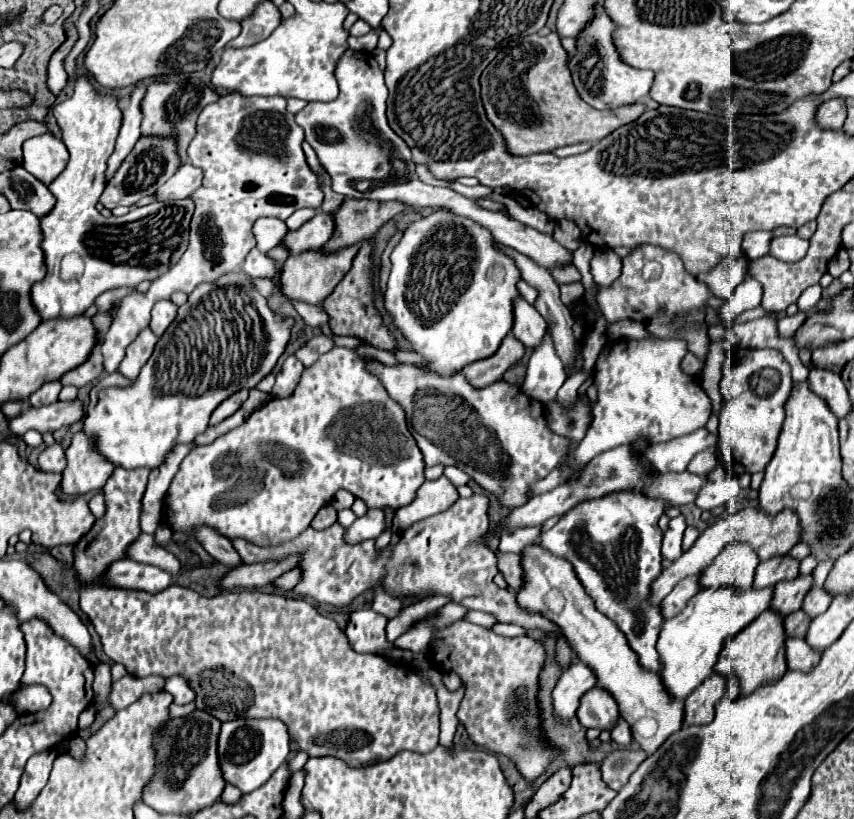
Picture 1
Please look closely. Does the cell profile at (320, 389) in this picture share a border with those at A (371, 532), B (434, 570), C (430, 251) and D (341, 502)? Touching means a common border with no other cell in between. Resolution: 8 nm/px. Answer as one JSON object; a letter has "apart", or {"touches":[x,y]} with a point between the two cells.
{"A":{"touches":[376,507]},"B":{"touches":[269,546]},"C":"apart","D":{"touches":[343,489]}}

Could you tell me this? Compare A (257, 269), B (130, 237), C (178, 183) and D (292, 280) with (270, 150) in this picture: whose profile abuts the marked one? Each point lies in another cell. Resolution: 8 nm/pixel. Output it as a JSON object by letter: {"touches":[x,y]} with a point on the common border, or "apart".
{"A":{"touches":[245,257]},"B":{"touches":[188,241]},"C":{"touches":[202,176]},"D":"apart"}

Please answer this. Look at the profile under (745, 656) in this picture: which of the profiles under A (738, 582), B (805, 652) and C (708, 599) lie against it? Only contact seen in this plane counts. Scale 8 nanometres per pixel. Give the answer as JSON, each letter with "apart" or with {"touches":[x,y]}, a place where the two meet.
{"A":"apart","B":{"touches":[784,654]},"C":{"touches":[753,620]}}

